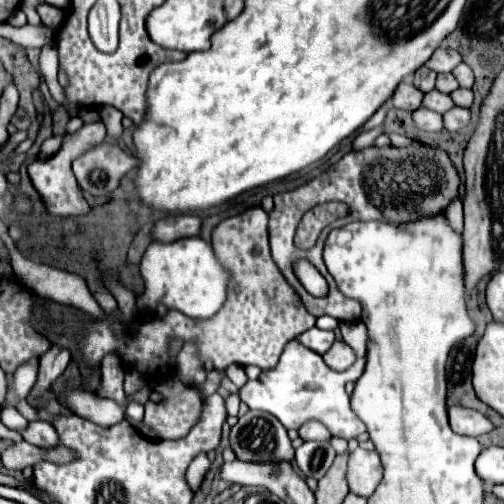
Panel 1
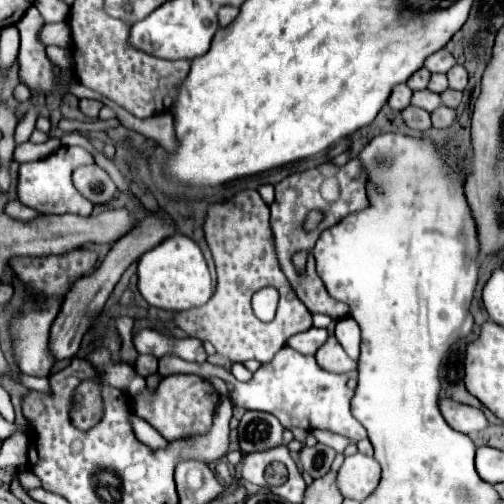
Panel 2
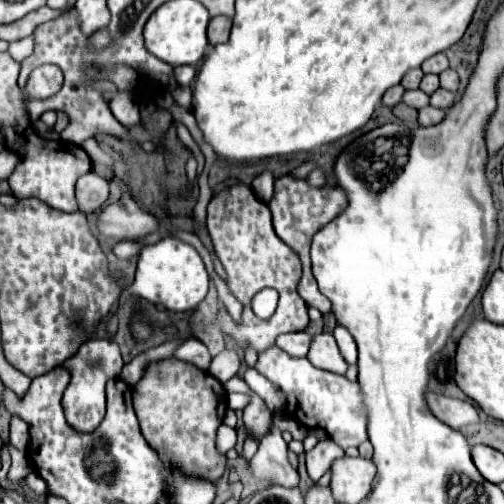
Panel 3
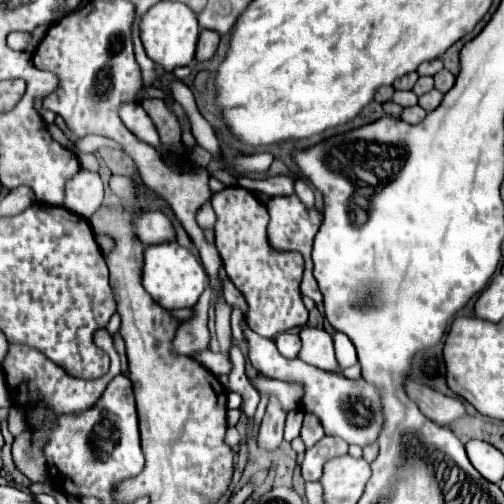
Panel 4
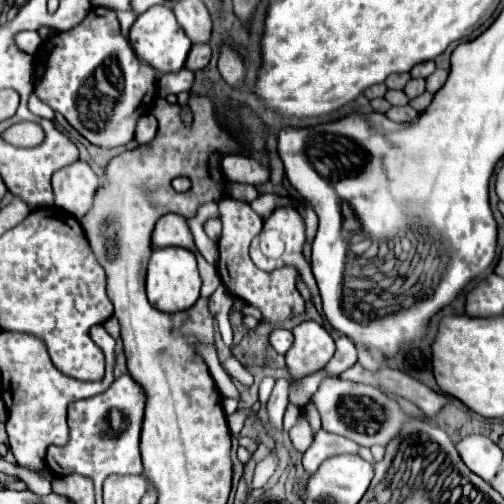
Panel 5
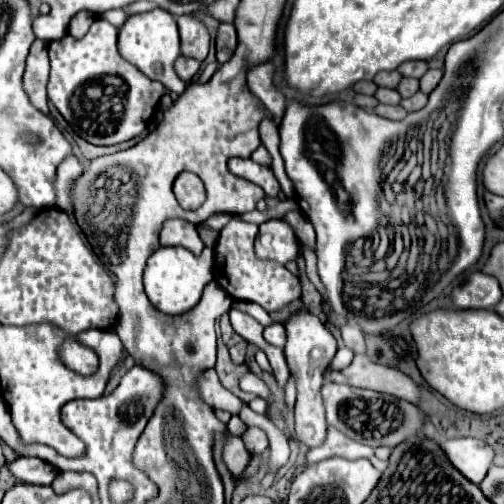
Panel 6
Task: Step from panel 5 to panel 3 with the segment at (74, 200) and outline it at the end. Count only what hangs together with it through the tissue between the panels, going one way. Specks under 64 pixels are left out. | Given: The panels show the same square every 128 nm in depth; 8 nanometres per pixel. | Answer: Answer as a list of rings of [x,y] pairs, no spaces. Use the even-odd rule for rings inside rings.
[[[88,172],[76,182],[76,202],[78,210],[90,214],[98,210],[108,198],[108,182],[100,178],[96,172]]]

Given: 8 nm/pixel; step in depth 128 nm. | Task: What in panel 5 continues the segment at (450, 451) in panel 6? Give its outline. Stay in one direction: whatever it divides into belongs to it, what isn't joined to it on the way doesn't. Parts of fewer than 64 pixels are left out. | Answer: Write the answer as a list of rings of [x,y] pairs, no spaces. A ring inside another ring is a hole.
[[[466,436],[456,444],[462,462],[482,480],[490,482],[502,464],[502,450],[486,436]]]

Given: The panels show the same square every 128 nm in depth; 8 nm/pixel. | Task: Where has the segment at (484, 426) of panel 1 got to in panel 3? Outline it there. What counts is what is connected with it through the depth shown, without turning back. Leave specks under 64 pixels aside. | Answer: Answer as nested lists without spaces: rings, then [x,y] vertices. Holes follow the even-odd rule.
[[[426,392],[426,404],[428,404],[428,410],[438,420],[442,420],[444,424],[448,424],[454,430],[458,430],[466,424],[478,422],[478,412],[468,402],[454,400],[454,398],[448,398],[442,394],[434,394],[434,392]]]

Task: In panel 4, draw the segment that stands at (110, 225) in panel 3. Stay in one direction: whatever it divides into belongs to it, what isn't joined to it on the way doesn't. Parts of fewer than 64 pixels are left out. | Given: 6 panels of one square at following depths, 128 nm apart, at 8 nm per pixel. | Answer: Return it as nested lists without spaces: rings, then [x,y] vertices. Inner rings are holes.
[[[144,210],[134,218],[136,234],[144,246],[164,244],[176,240],[176,230],[172,220],[162,210]]]

